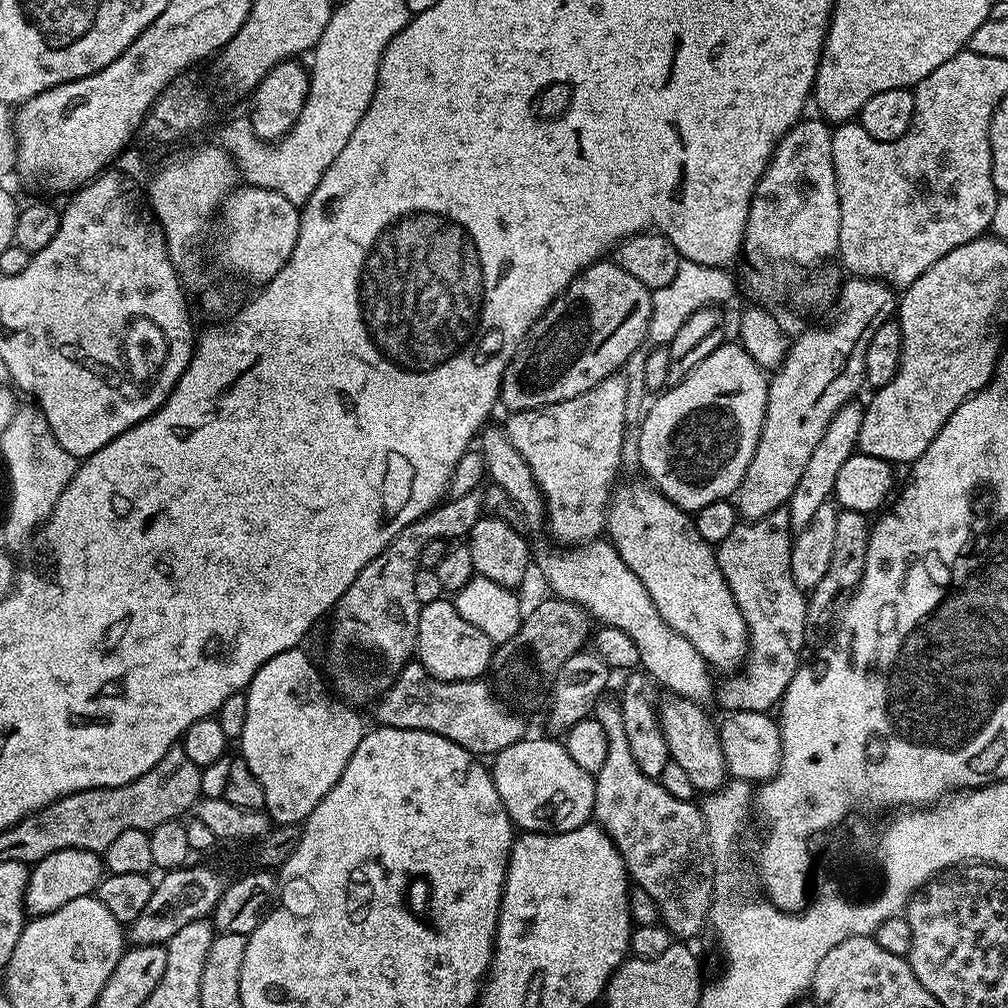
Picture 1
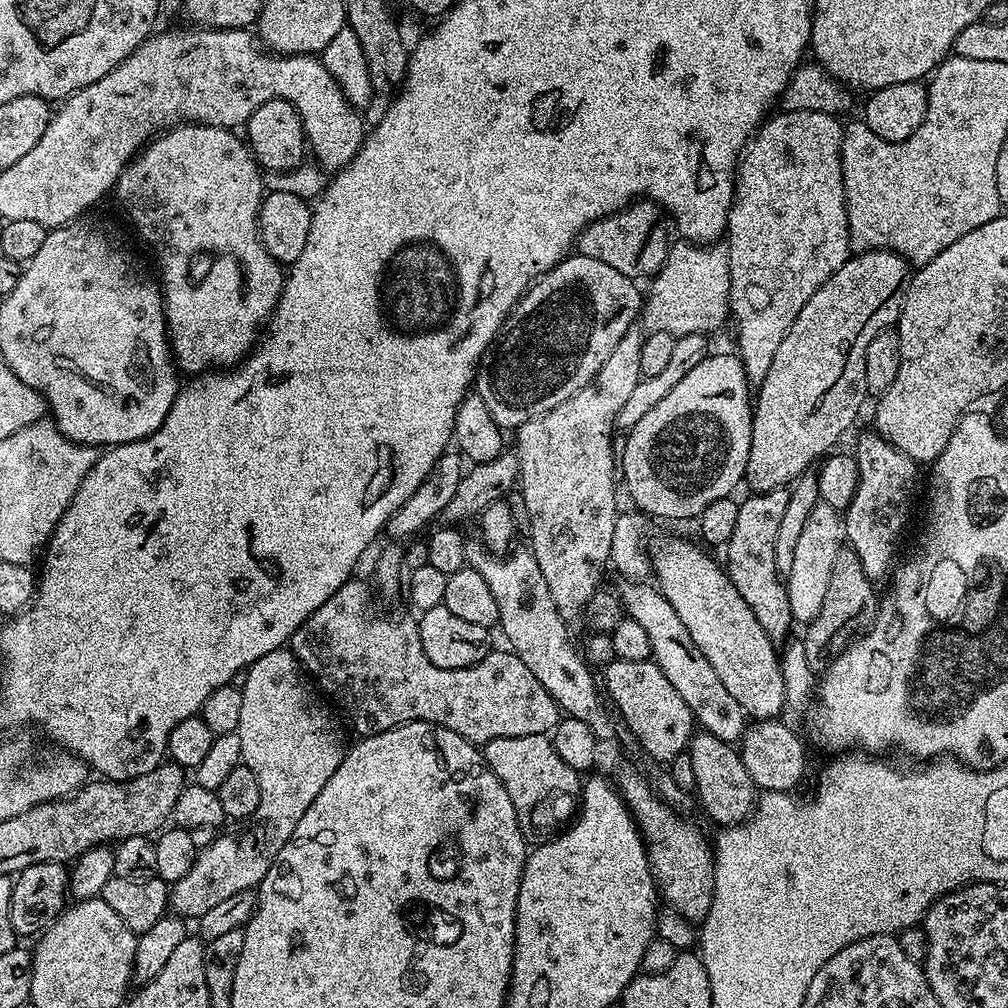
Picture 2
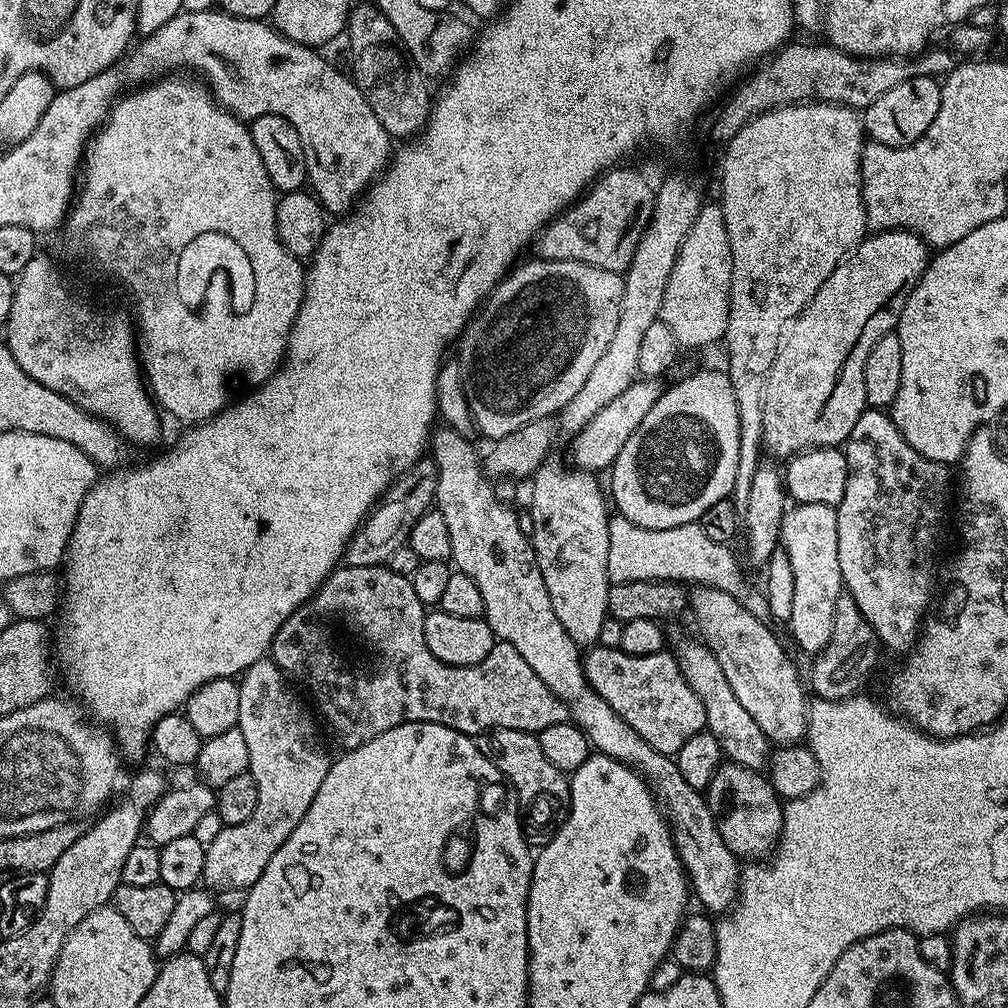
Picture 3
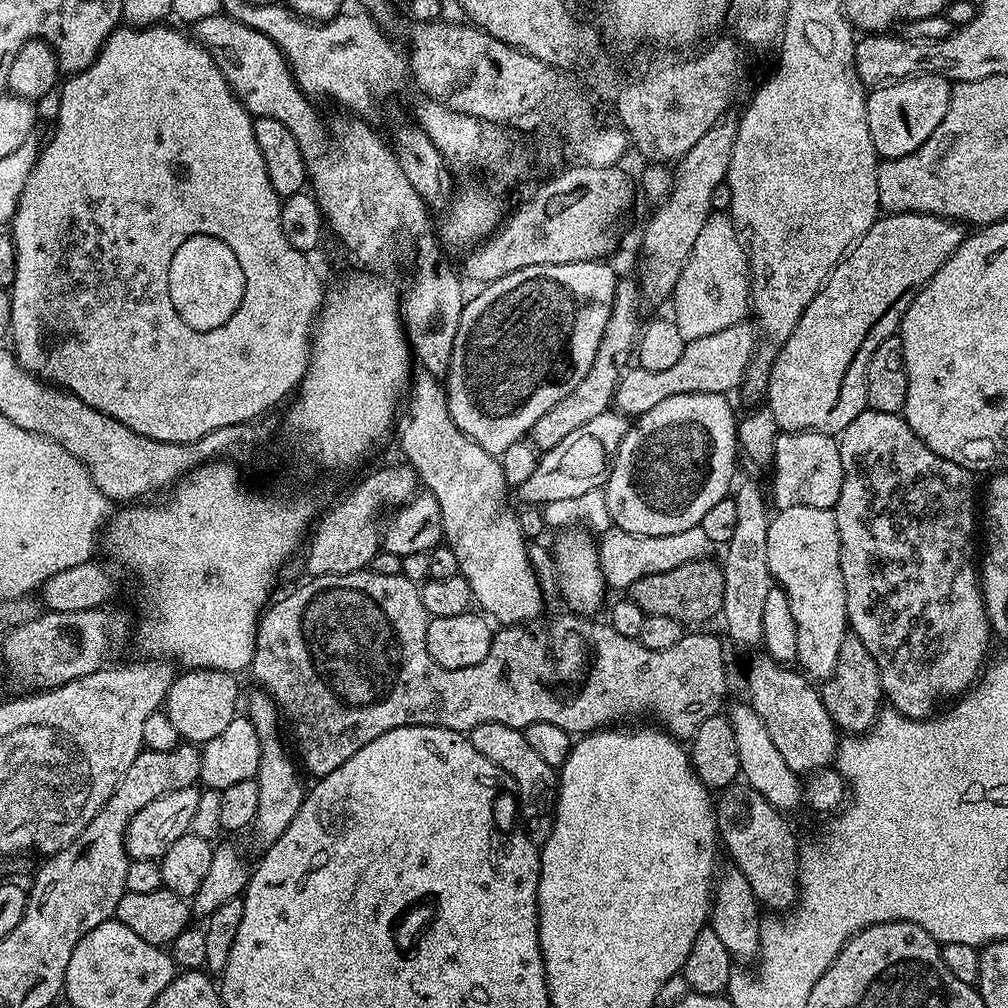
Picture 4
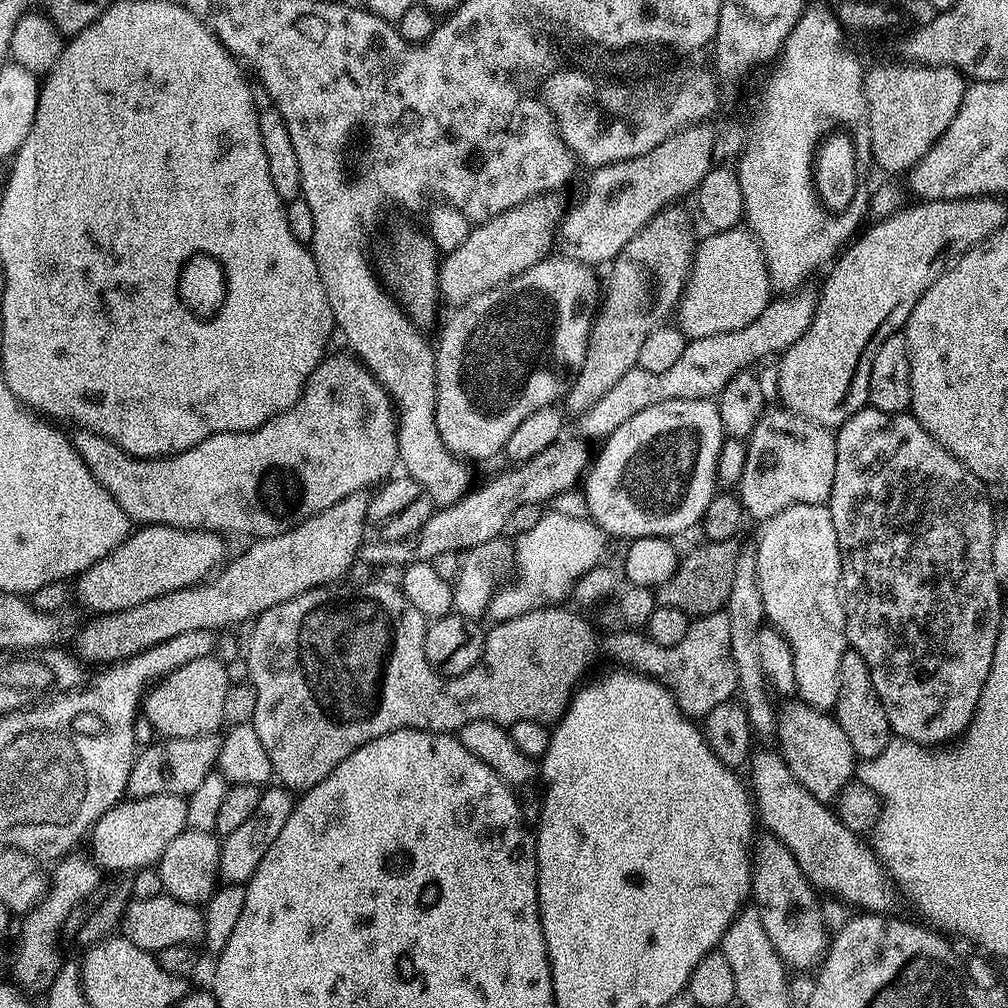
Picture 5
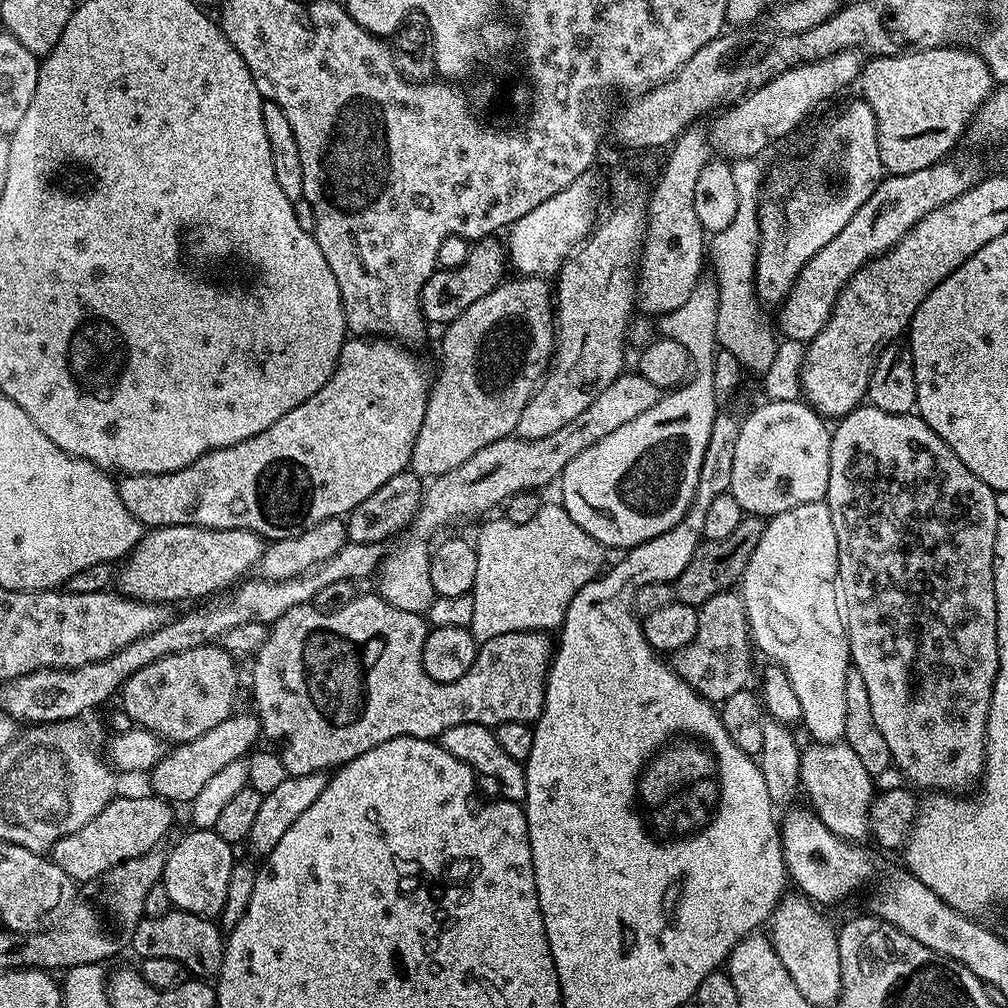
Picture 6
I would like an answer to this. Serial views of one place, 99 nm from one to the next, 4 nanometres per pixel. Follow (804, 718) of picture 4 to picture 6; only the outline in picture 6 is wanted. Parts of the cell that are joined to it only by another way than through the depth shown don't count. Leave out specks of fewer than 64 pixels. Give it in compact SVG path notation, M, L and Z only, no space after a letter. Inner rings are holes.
M819 742L809 743L809 748L805 747L800 753L800 787L802 789L803 795L808 795L807 803L810 805L813 812L815 812L816 817L834 833L838 838L843 840L851 840L853 842L864 842L869 839L870 836L870 821L868 819L868 812L872 809L872 801L874 799L874 777L869 774L866 770L866 766L862 766L862 761L859 760L858 754L854 754L854 750L850 750L850 746L843 742L837 742L834 744L821 744Z

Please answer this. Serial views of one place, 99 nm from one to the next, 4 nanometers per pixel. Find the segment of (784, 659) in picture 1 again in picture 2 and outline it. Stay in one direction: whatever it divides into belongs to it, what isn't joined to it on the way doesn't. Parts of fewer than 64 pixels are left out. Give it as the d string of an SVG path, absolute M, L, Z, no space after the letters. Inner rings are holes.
M787 487L748 494L745 500L739 501L734 534L730 534L730 542L726 546L726 571L730 582L734 582L734 590L738 590L742 598L746 598L746 606L754 610L754 618L758 618L762 630L766 630L773 642L786 639L788 631L794 628L788 585L782 579L778 566L774 566L774 542L788 503L790 491Z

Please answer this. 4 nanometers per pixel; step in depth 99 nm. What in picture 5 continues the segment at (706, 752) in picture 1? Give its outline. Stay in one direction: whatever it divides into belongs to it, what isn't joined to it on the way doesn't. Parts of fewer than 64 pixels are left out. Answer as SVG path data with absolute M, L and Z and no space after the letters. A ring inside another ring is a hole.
M771 834L762 836L754 844L751 899L762 918L762 926L766 929L766 935L770 937L770 942L774 942L774 950L778 950L780 959L785 965L789 969L812 967L815 969L823 961L824 953L827 952L830 943L830 928L824 919L822 900L819 900L821 897L817 889L813 888L802 874L798 862L794 862L794 854L790 854L788 847L777 836Z

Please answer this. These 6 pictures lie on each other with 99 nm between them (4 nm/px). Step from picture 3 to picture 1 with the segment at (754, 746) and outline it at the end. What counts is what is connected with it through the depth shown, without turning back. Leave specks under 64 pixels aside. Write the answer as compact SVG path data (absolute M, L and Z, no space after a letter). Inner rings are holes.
M597 538L586 544L564 546L559 550L561 552L546 553L540 560L540 572L544 575L545 582L552 587L551 595L581 604L589 617L603 627L626 630L626 634L630 634L634 646L638 646L643 671L659 687L661 684L662 687L669 688L667 691L671 695L693 700L695 704L701 706L707 705L707 700L711 701L714 696L714 680L712 684L711 676L713 673L710 671L709 664L704 661L702 654L698 654L698 650L694 650L694 646L690 646L690 642L686 642L686 638L682 638L682 634L678 634L678 630L674 630L665 622L662 614L658 614L658 606L654 606L654 598L650 598L650 594L646 594L646 586L642 586L638 574L634 574L634 570L630 570L630 566L626 566L626 562L622 562L614 545L607 539Z

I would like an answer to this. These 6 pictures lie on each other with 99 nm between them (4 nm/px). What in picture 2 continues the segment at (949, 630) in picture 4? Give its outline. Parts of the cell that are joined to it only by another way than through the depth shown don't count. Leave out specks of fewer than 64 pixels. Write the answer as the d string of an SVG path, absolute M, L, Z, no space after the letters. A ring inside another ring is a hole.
M875 430L860 436L860 445L854 449L858 466L858 490L848 508L842 512L842 536L847 547L858 554L866 578L873 582L887 577L897 563L896 547L908 528L912 516L912 503L916 500L916 483L921 469L902 450L880 437Z

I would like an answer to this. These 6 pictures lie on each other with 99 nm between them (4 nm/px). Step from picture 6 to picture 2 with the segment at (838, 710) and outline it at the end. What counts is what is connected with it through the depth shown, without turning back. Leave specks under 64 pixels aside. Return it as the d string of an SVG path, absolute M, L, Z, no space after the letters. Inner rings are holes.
M819 503L810 512L810 518L806 518L806 526L798 538L798 546L794 550L794 562L790 565L790 574L786 578L788 585L788 597L790 598L790 610L793 621L797 625L807 626L814 618L818 618L818 612L822 610L822 602L826 598L826 589L830 587L830 573L834 571L834 558L838 558L842 547L842 512L841 509L826 503Z

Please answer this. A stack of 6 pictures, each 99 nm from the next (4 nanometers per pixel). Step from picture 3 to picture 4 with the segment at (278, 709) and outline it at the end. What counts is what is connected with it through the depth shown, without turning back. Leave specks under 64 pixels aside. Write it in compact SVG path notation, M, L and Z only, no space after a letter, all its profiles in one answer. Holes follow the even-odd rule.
M262 690L255 691L251 694L248 709L246 709L247 718L254 726L262 748L258 774L255 778L258 782L258 814L254 833L256 832L256 840L260 846L267 846L273 844L278 838L282 838L286 826L294 822L294 814L298 814L306 795L306 784L300 781L301 769L294 762L294 765L292 764L278 738L280 715L276 705L268 693Z

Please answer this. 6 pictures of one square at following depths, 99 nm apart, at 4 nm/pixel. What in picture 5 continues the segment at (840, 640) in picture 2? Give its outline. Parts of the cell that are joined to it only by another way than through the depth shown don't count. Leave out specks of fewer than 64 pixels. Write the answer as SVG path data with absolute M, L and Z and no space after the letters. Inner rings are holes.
M851 650L842 654L834 715L838 726L842 726L842 731L846 734L854 754L861 761L878 758L878 754L882 754L882 750L886 750L886 746L894 738L894 733L888 726L886 710L882 710L882 702L874 690L870 669L866 666L862 654Z

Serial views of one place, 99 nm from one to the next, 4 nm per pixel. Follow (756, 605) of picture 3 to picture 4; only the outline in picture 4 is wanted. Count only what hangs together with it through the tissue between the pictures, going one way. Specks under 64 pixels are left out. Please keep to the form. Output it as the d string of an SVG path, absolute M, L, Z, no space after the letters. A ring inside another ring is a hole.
M612 525L608 530L599 533L597 548L605 583L611 589L614 587L626 590L646 574L665 572L674 569L675 566L685 565L686 562L705 559L711 553L709 551L712 550L712 545L699 525L677 534L658 536L630 534L621 527Z

